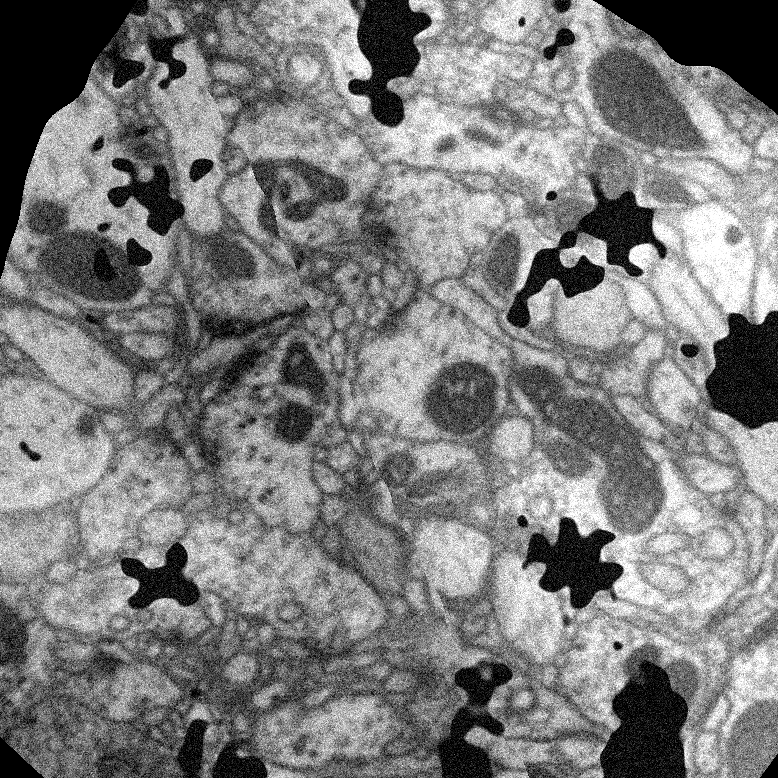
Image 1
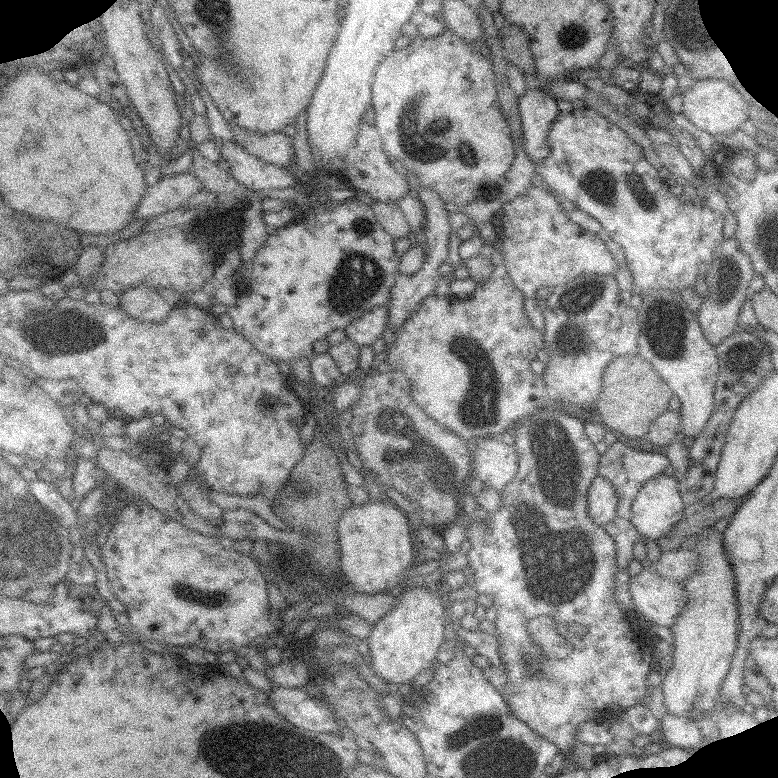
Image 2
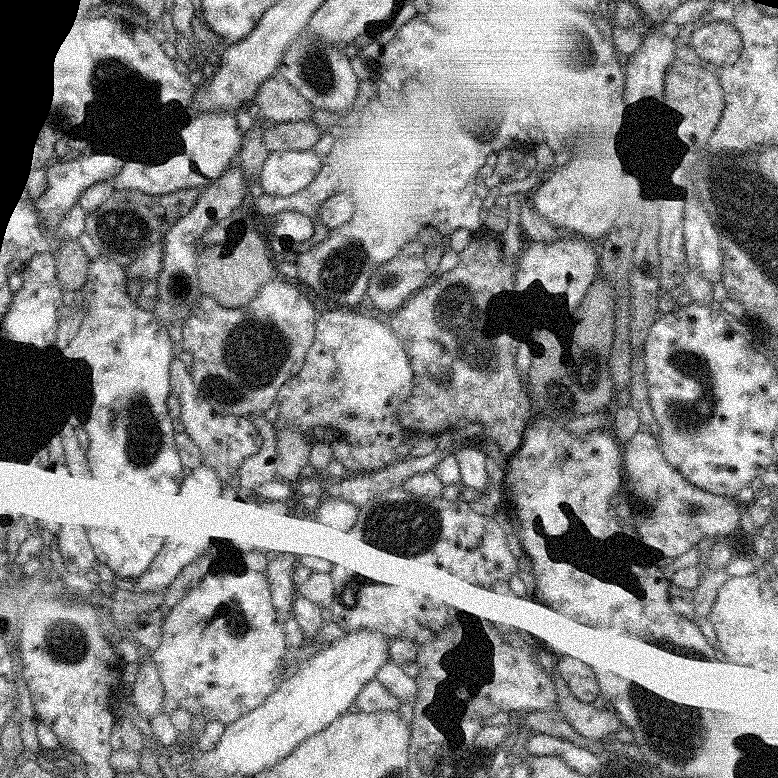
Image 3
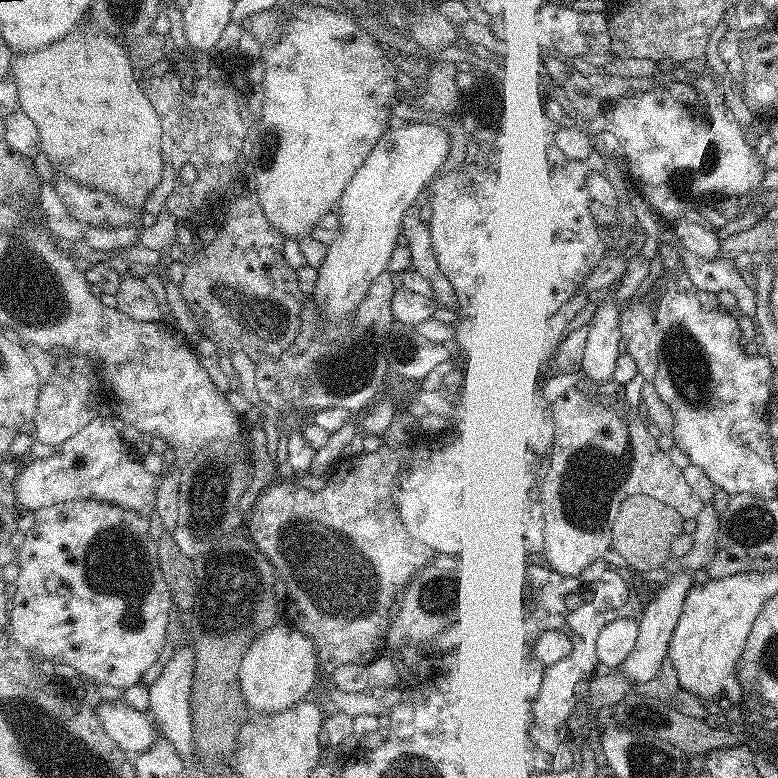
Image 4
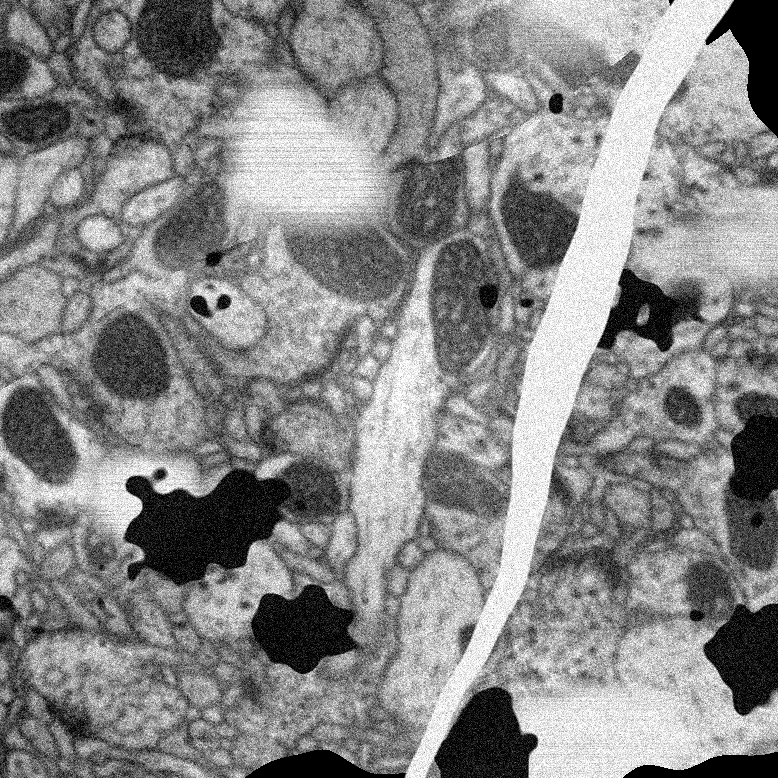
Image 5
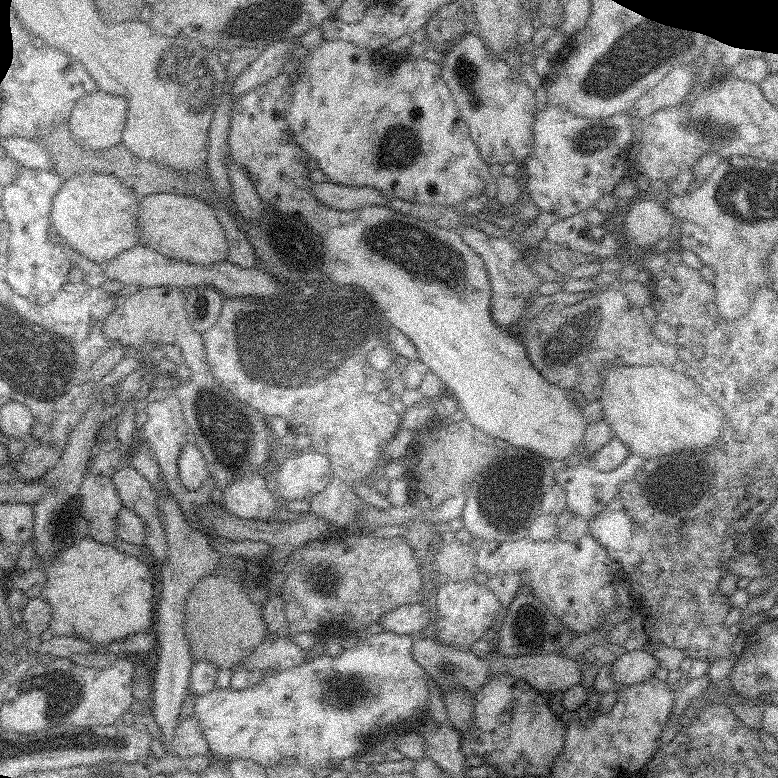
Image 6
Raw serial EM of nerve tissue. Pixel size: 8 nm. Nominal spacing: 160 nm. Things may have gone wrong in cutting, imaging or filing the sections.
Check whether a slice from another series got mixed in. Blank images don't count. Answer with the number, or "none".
none

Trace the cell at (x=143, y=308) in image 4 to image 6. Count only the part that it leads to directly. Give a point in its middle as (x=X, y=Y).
(x=646, y=222)

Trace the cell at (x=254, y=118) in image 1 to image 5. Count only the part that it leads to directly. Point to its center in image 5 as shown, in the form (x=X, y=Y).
(x=245, y=593)

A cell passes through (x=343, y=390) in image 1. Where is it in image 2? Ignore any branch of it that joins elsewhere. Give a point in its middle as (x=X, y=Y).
(x=363, y=331)

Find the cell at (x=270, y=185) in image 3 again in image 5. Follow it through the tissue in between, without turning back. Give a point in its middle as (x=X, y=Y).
(x=68, y=188)

